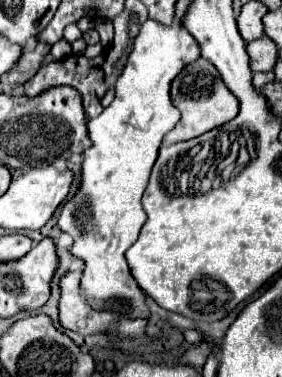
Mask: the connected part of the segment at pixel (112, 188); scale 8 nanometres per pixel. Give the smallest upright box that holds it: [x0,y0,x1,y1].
[57,18,201,316]

